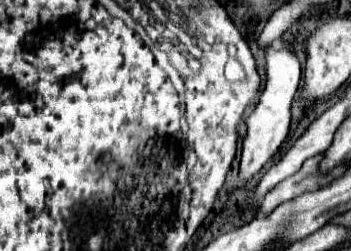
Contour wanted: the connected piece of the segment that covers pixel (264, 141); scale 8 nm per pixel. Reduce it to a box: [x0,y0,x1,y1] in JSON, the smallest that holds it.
[239,48,301,182]

